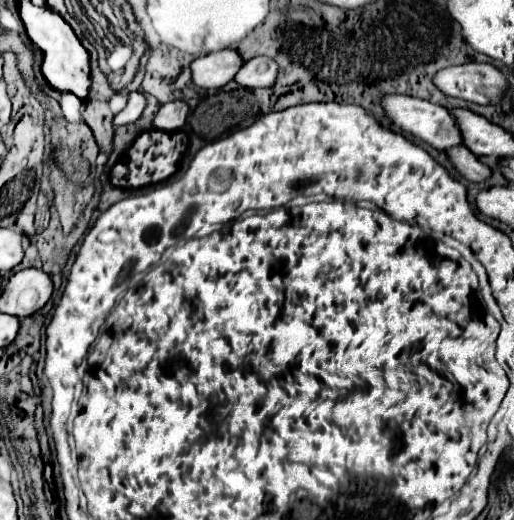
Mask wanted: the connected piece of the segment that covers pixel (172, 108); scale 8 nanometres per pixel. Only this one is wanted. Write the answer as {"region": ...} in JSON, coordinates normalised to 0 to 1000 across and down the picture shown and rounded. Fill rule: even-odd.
{"region":[[[340,194],[340,198],[321,198],[309,206],[309,213],[298,225],[298,248],[313,252],[340,252],[356,244],[364,229],[368,206],[360,194]]]}

